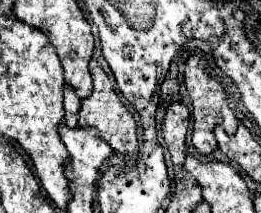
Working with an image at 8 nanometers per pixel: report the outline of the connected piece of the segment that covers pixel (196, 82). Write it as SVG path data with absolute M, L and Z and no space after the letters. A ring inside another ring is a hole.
M191 54L185 62L184 68L184 84L189 90L189 98L191 98L191 106L193 106L193 146L197 152L201 154L211 154L213 148L217 146L217 140L215 140L215 134L213 134L213 128L217 124L221 124L229 134L233 134L239 126L239 120L237 116L233 114L233 110L229 108L229 96L223 88L221 82L217 82L215 78L211 78L205 68L201 66L199 62L199 56L197 54Z

